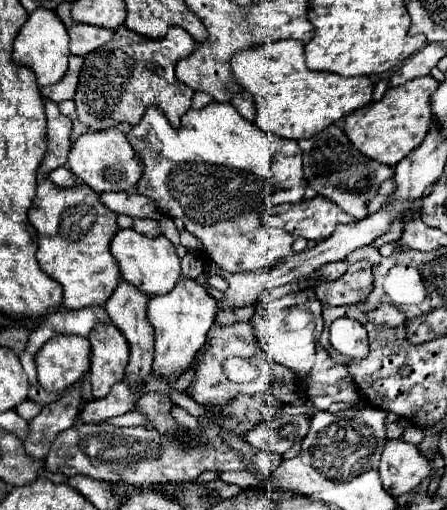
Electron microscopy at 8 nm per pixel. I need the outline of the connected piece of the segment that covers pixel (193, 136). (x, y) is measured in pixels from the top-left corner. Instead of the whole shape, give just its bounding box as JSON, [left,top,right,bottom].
[129,102,307,272]

